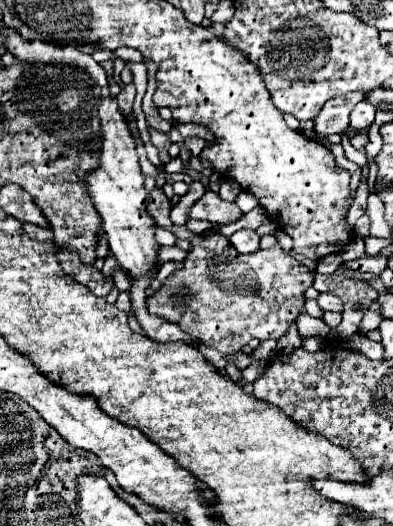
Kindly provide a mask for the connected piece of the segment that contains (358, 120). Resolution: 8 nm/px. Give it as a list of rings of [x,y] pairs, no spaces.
[[[360,101],[360,103],[352,109],[352,113],[350,113],[350,127],[356,129],[356,131],[368,129],[368,127],[372,125],[372,121],[374,121],[374,113],[376,113],[376,109],[374,109],[372,103]]]

